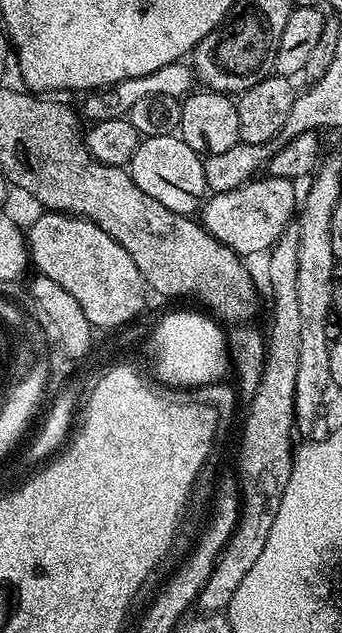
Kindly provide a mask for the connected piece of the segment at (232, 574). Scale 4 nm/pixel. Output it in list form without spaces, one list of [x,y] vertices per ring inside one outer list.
[[[289,226],[283,231],[276,244],[271,245],[267,258],[267,280],[271,283],[271,300],[275,303],[275,309],[271,312],[271,332],[266,333],[263,373],[251,396],[247,421],[243,424],[243,445],[239,448],[237,475],[237,487],[241,493],[239,521],[219,555],[215,569],[199,591],[197,608],[203,614],[219,614],[227,609],[237,586],[241,586],[241,578],[245,578],[245,574],[249,574],[250,568],[257,563],[261,549],[269,538],[269,530],[273,530],[273,518],[277,518],[277,506],[281,506],[285,486],[289,486],[293,463],[291,432],[296,431],[297,350],[301,350],[301,313],[297,307],[298,227]]]

